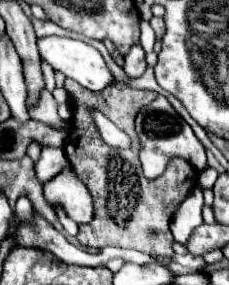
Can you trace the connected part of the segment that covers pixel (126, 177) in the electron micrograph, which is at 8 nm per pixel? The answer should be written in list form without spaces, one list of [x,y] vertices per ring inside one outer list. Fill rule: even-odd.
[[[66,79],[64,89],[72,95],[72,119],[70,119],[68,139],[64,143],[64,153],[72,165],[72,171],[88,187],[94,199],[94,219],[88,225],[90,229],[86,229],[86,225],[80,225],[80,233],[78,233],[80,245],[92,247],[92,249],[102,249],[108,245],[128,247],[128,249],[138,249],[142,253],[158,255],[158,257],[174,255],[172,251],[174,239],[168,225],[178,205],[194,189],[198,173],[188,161],[174,159],[172,161],[174,165],[168,165],[164,175],[160,175],[158,179],[144,177],[140,169],[140,159],[138,159],[140,141],[134,131],[134,119],[138,111],[156,99],[156,93],[132,89],[124,83],[116,83],[106,87],[100,93],[92,93],[84,89],[82,85],[76,85],[76,81],[72,79]],[[92,109],[102,111],[118,129],[130,135],[130,149],[112,149],[102,141],[96,129],[96,123],[92,121],[92,115],[90,115]]]

